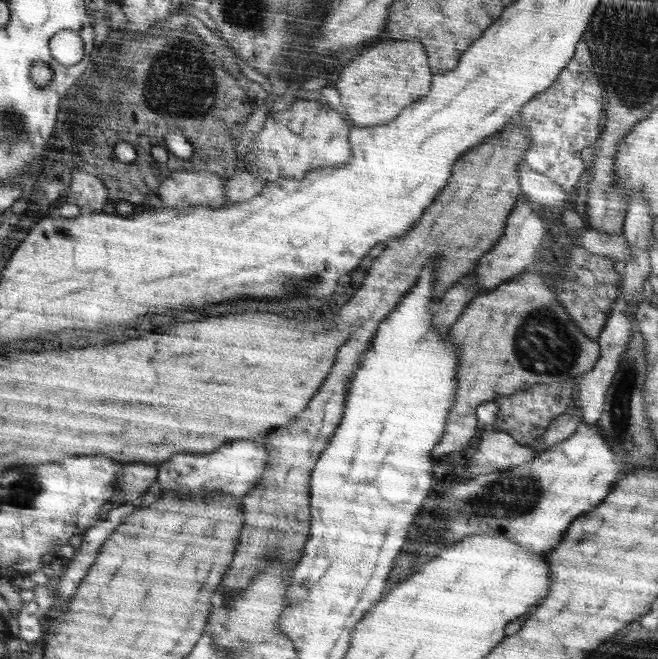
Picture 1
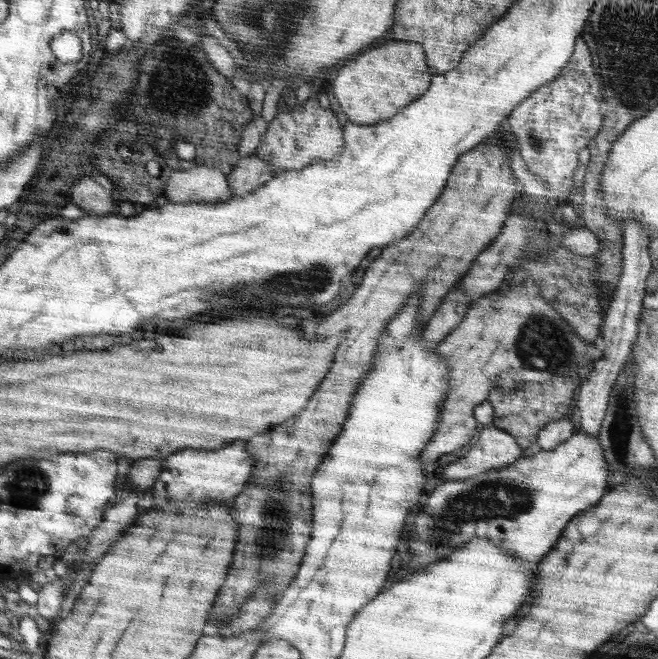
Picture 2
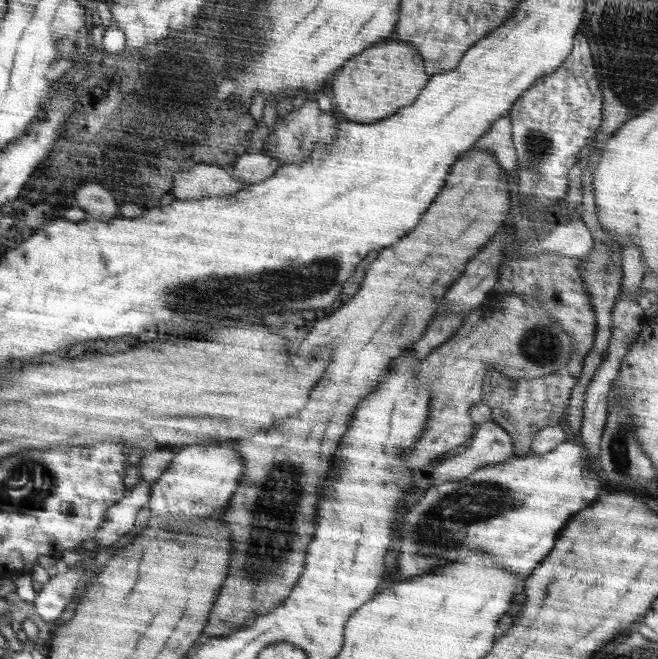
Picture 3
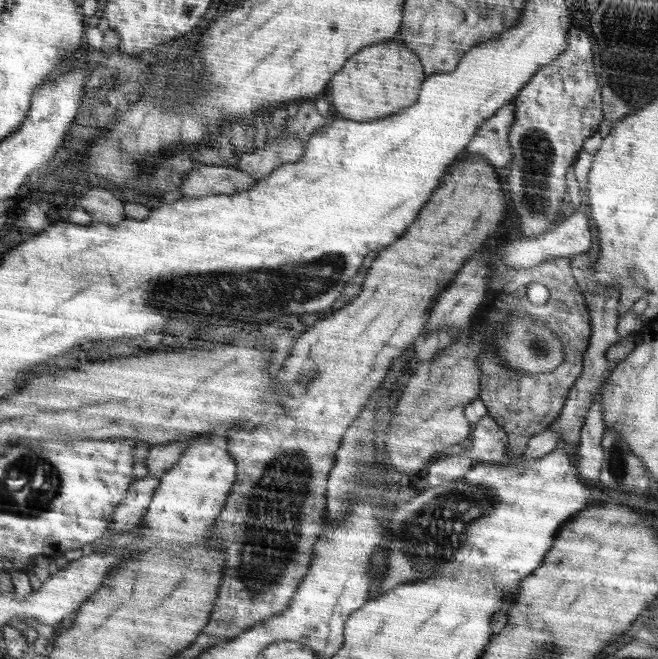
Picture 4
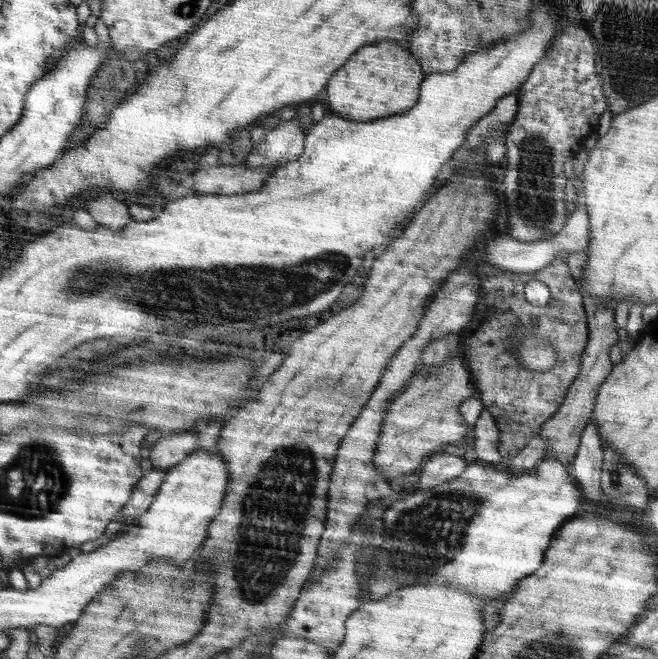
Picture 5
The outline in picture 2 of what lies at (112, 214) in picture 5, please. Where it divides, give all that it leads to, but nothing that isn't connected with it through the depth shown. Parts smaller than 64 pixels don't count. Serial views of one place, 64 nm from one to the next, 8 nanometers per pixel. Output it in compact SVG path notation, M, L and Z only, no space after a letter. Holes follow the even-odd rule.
M82 178L76 184L74 196L76 196L76 204L82 206L84 212L102 217L110 214L114 208L114 202L118 201L110 196L110 192L102 184L98 184L90 178Z

